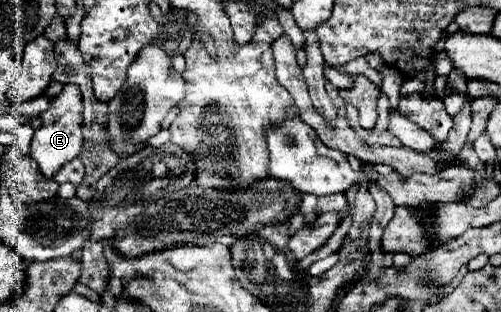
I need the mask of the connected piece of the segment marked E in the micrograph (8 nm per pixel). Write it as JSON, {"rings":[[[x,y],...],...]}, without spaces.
{"rings":[[[65,85],[63,91],[57,97],[53,97],[53,107],[49,107],[49,111],[45,111],[45,115],[39,115],[39,117],[41,117],[41,125],[35,129],[35,135],[31,139],[31,159],[39,165],[39,171],[45,177],[55,177],[55,173],[65,163],[69,163],[81,153],[83,103],[81,103],[79,87]]]}

